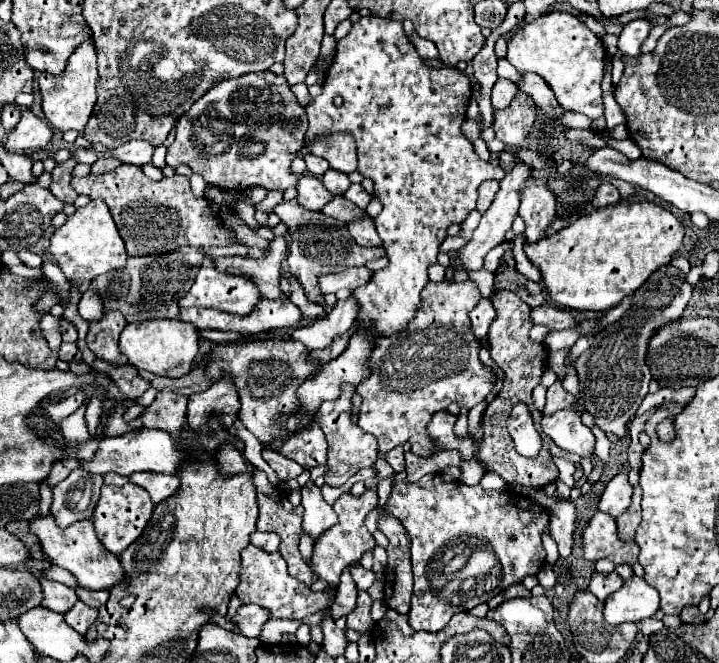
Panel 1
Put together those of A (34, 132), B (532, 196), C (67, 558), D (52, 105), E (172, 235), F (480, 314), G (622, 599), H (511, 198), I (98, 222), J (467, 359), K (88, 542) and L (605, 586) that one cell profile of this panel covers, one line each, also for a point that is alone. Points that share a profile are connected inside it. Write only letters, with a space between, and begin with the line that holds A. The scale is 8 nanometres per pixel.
A
B
C K
D
E
F
G
H
I
J
L

